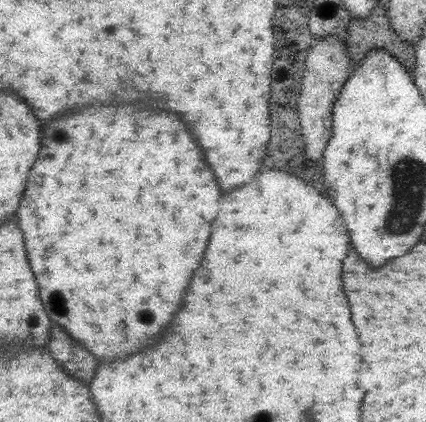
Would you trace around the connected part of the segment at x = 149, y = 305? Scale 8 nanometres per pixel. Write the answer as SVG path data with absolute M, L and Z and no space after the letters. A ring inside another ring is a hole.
M140 104L90 106L50 122L42 134L42 148L34 164L34 170L30 170L28 186L18 210L18 226L24 232L28 262L34 270L40 288L40 300L50 320L60 324L74 340L82 342L82 346L86 346L98 362L124 358L136 354L138 350L154 346L154 342L162 338L164 328L172 322L174 314L182 306L182 294L190 284L188 280L192 278L194 270L200 266L200 260L208 246L210 226L218 214L218 198L220 198L220 188L216 176L212 168L206 164L200 146L194 142L192 134L176 114L156 112L152 108L142 108Z

